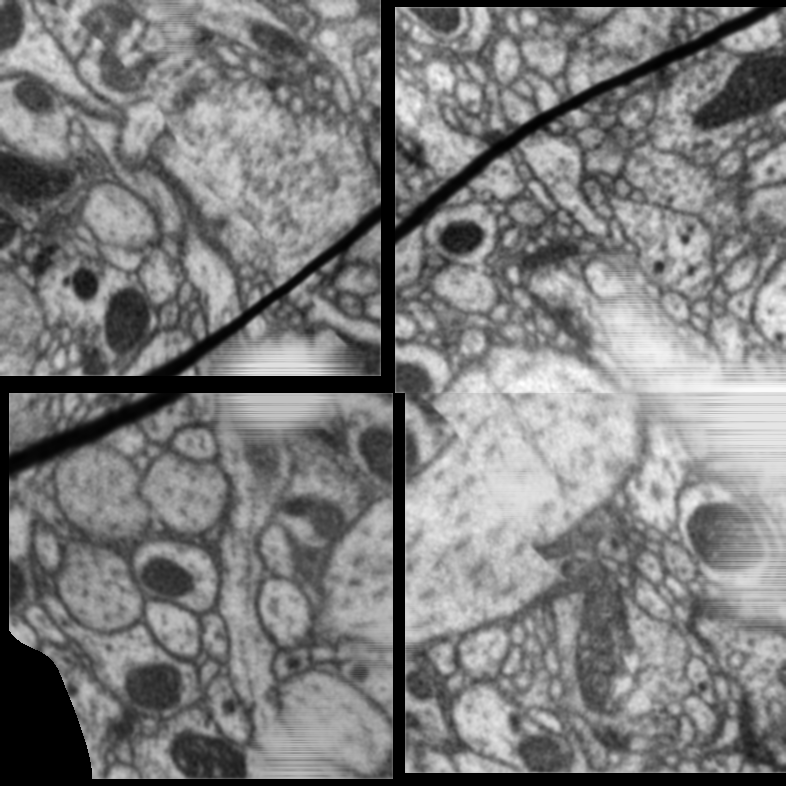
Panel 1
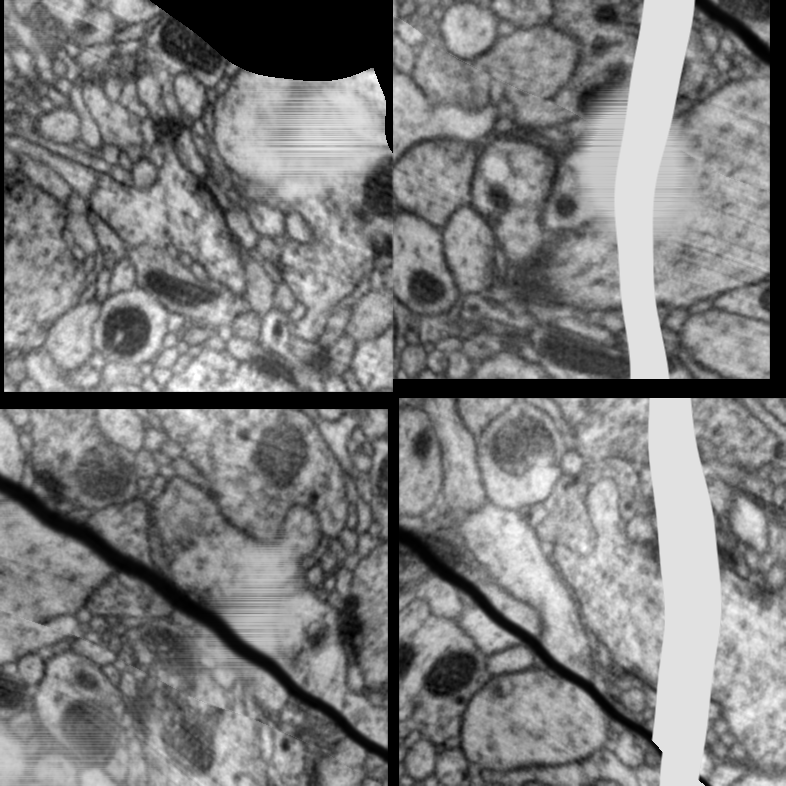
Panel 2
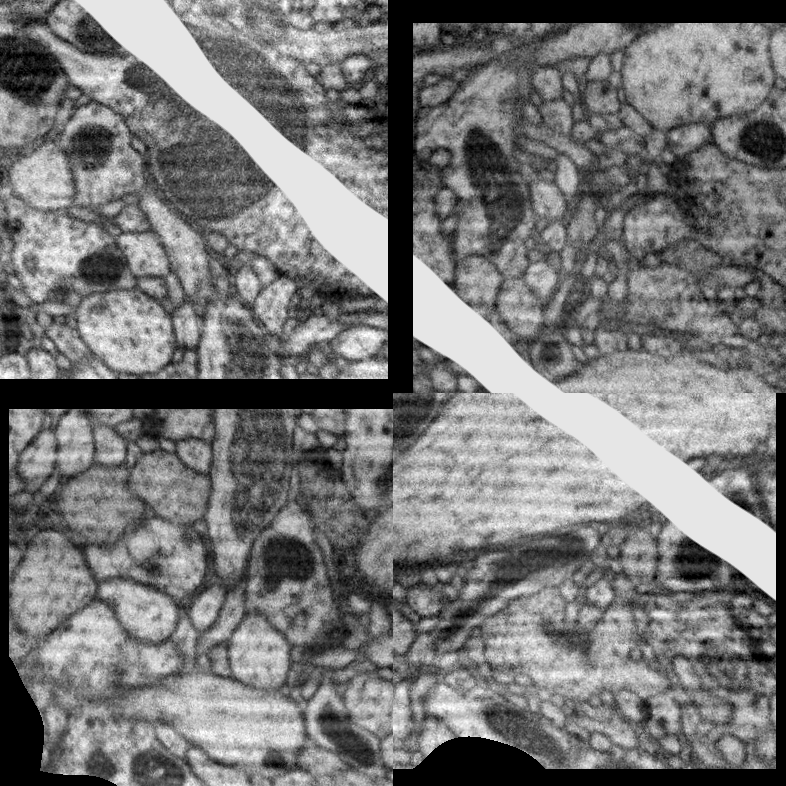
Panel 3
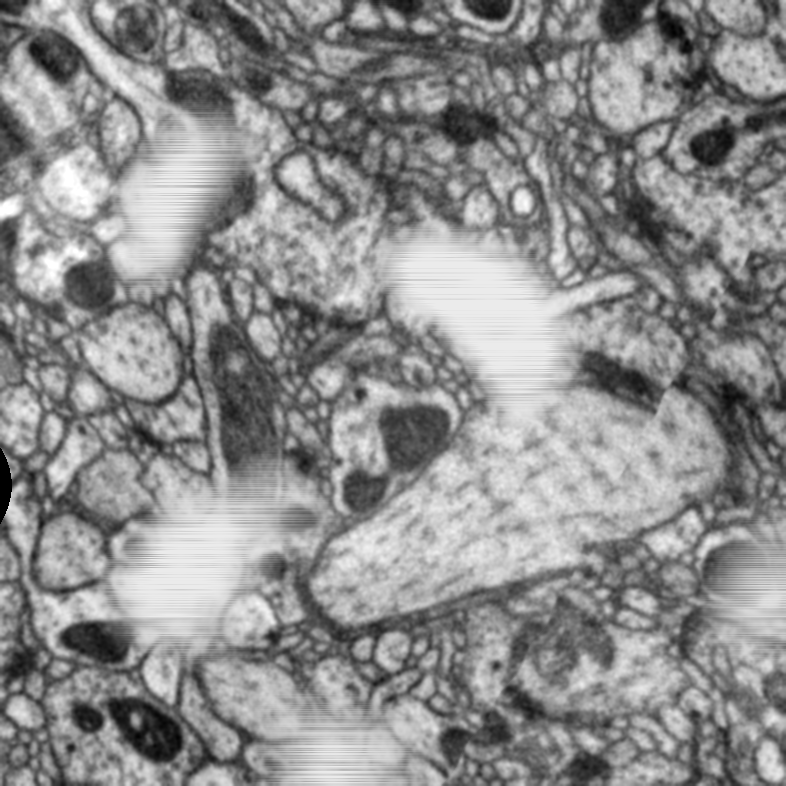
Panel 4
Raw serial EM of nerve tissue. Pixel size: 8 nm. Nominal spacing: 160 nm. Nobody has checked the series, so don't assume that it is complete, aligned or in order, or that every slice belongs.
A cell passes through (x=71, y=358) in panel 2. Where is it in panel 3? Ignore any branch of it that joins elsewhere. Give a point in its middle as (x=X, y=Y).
(x=477, y=282)

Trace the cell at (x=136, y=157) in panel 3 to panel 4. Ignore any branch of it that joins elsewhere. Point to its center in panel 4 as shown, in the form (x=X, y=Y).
(x=120, y=129)

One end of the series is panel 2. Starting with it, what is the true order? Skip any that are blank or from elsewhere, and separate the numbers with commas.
2, 1, 4, 3

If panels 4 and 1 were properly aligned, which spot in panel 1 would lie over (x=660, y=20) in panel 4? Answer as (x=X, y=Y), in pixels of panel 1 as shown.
(x=649, y=22)

